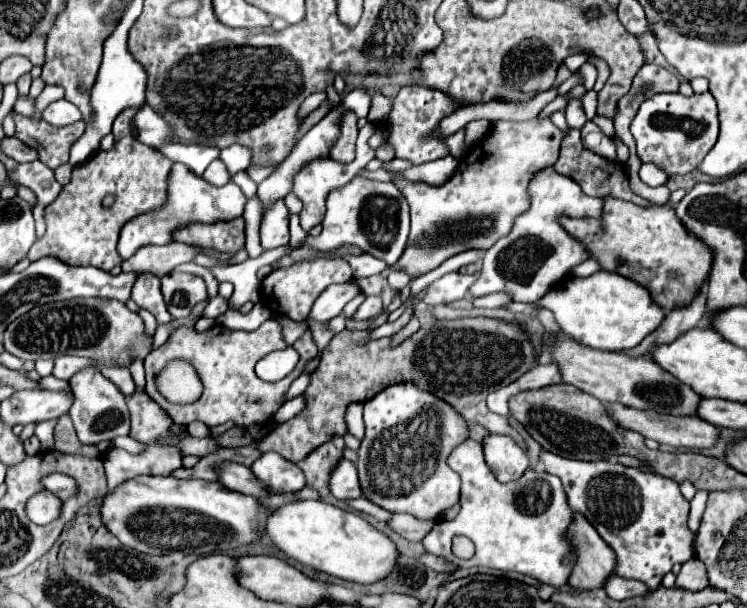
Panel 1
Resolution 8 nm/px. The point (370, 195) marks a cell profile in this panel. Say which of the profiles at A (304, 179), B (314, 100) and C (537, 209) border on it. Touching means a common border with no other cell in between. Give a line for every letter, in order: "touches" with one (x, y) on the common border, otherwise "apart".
A: touches (330, 193)
B: apart
C: apart

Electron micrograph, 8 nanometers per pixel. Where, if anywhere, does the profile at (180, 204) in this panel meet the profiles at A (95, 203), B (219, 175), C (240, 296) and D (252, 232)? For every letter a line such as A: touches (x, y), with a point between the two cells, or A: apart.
A: touches (143, 212)
B: touches (214, 184)
C: apart
D: touches (244, 207)

